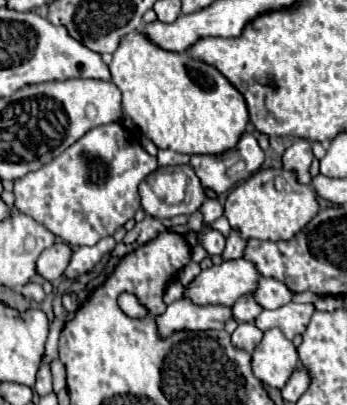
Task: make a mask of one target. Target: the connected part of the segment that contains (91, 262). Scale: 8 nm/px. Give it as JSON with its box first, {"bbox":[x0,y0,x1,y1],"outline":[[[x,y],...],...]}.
{"bbox":[65,236,115,278],"outline":[[[111,236],[99,240],[95,246],[79,246],[73,252],[73,258],[65,270],[65,276],[77,278],[79,272],[91,272],[101,262],[101,258],[109,254],[113,248],[115,248],[115,240]]]}

